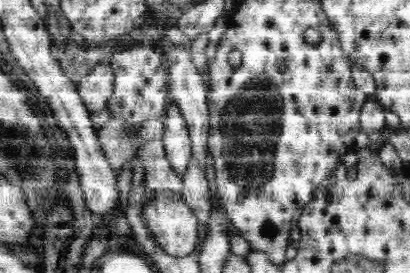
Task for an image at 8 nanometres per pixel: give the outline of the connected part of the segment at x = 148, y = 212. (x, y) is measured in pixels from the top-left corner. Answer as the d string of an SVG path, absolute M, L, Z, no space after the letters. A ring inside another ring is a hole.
M156 192L156 196L144 205L141 217L145 225L150 229L154 240L162 247L162 250L174 257L188 256L195 249L199 240L200 228L199 219L195 211L188 204L184 203L180 196Z

